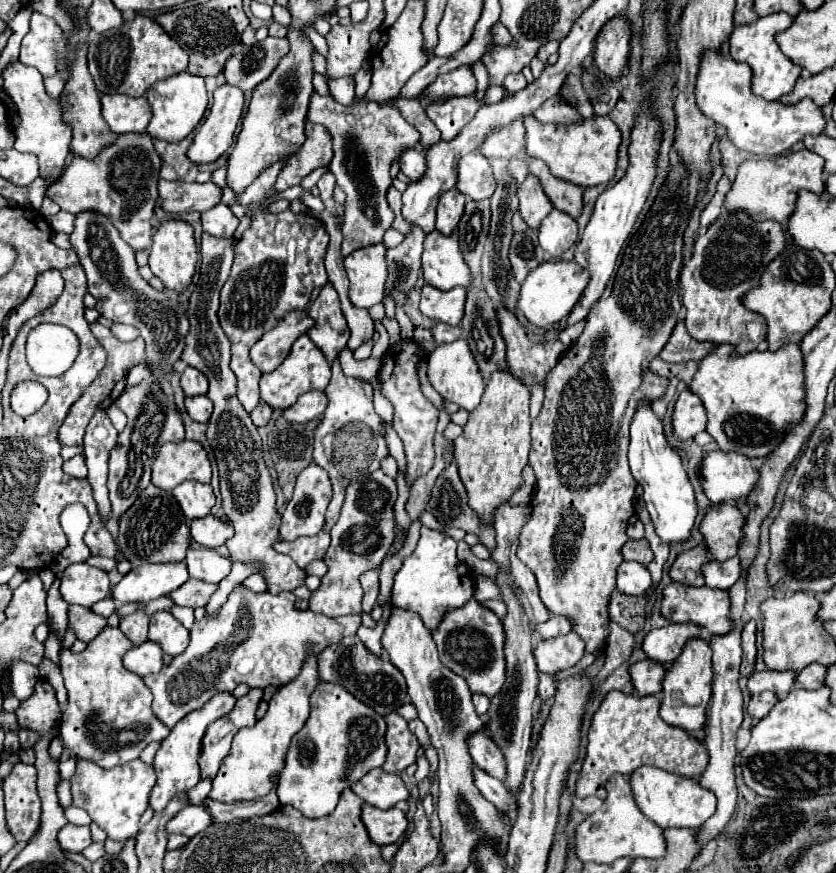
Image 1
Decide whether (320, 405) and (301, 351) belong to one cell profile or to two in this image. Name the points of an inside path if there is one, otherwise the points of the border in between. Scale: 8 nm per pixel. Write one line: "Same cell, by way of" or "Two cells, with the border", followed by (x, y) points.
Two cells, with the border (283, 411), (292, 406), (306, 392), (314, 390), (324, 391)

